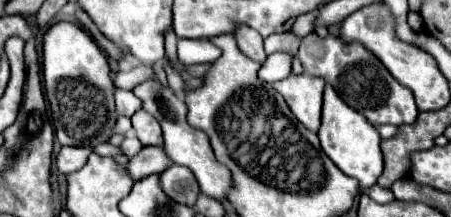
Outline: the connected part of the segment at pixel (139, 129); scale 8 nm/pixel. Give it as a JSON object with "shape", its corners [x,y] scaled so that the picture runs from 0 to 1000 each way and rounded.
{"shape":[[[308,507],[290,535],[290,562],[295,562],[299,627],[308,636],[308,654],[317,673],[357,673],[361,664],[357,581],[353,581],[353,562],[344,562],[344,544],[335,525],[326,525],[322,507]]]}

